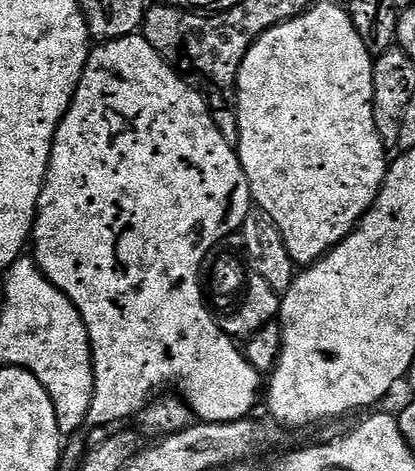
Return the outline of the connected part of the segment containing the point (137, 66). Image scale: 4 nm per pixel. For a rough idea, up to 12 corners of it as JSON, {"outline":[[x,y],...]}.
{"outline":[[97,43],[31,243],[92,348],[85,431],[173,384],[253,415],[212,249],[254,206],[209,101]]}

